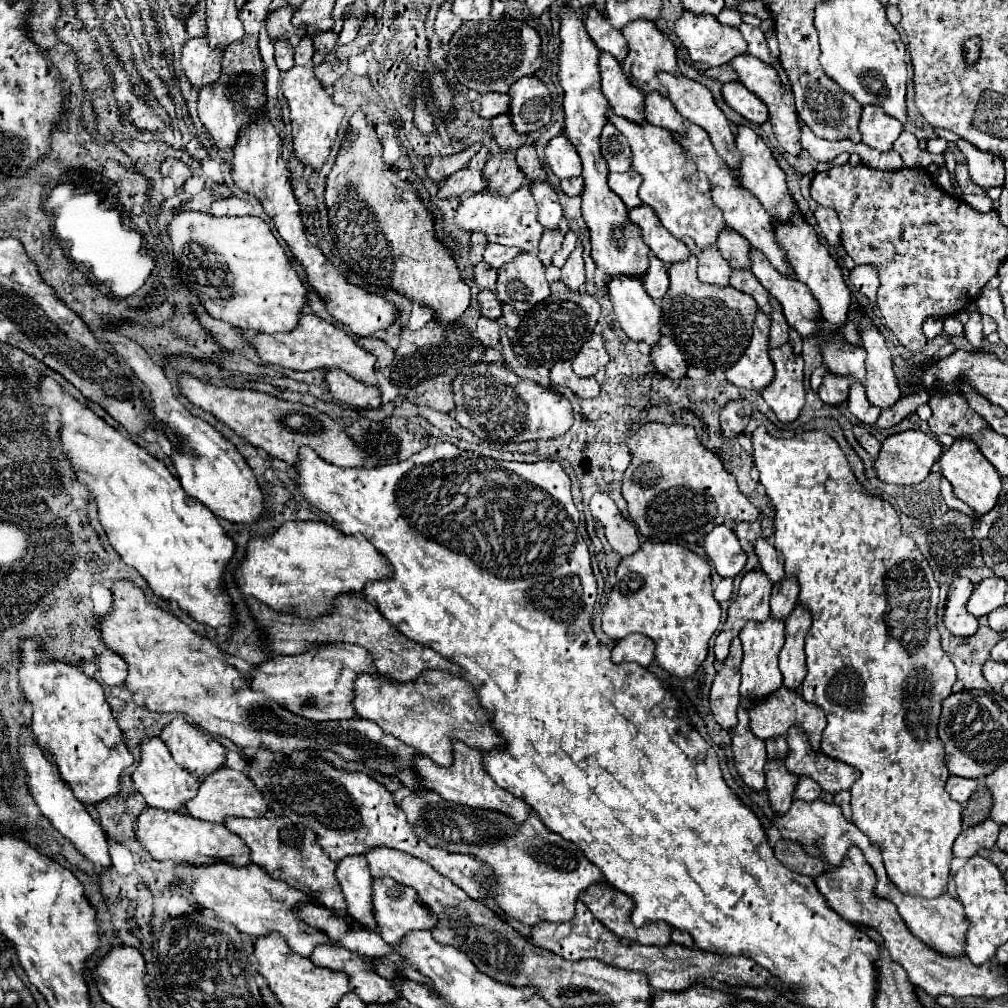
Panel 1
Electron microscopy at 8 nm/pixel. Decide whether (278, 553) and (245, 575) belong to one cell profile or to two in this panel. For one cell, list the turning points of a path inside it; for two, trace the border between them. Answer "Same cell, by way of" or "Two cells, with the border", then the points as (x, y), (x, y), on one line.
Same cell, by way of (260, 560)

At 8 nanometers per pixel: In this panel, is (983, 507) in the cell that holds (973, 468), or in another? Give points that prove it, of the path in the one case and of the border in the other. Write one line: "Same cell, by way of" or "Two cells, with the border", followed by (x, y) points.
Same cell, by way of (984, 503)

